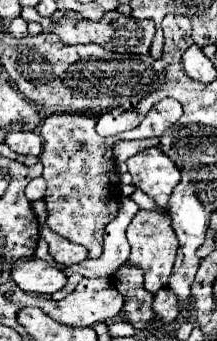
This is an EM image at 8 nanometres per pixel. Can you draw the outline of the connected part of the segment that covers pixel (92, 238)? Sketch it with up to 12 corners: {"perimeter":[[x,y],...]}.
{"perimeter":[[159,102],[119,136],[97,118],[41,124],[47,224],[99,258],[121,188],[111,148],[161,136],[181,116]]}

